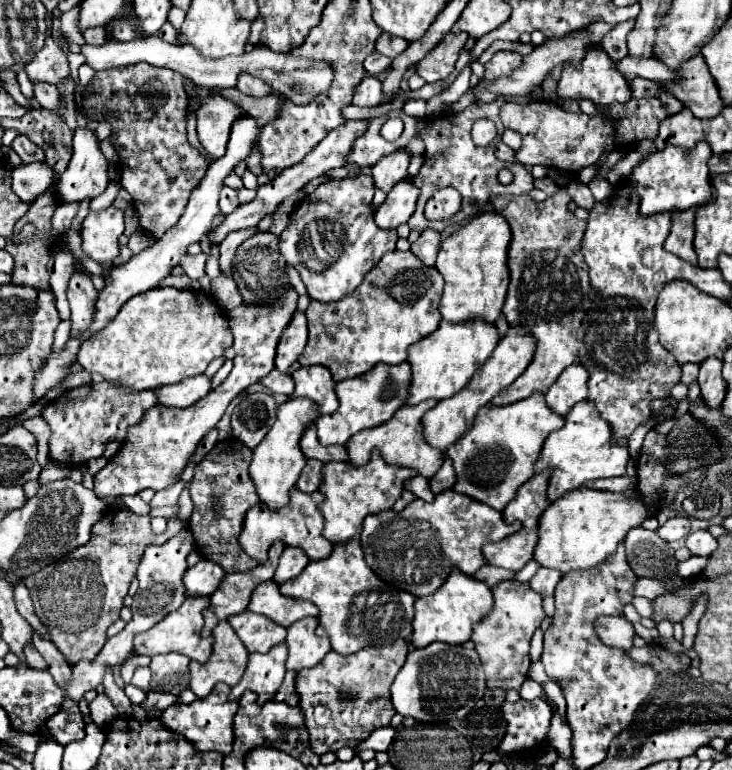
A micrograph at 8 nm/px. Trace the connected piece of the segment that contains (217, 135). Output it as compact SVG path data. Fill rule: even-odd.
M209 91L207 99L203 101L201 109L197 111L197 133L205 149L219 159L225 155L225 143L229 141L231 125L245 117L247 111L239 107L235 101Z

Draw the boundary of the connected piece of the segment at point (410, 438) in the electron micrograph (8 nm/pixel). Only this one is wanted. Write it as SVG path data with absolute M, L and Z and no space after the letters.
M429 399L417 405L405 405L401 407L393 419L389 419L387 423L383 423L381 427L369 429L369 431L359 431L357 435L353 435L353 439L349 439L349 443L345 447L349 447L349 463L353 465L365 465L371 457L371 451L377 449L381 453L381 457L389 463L389 465L397 465L397 467L413 467L419 471L419 475L431 479L443 465L443 451L431 447L425 437L423 437L423 427L421 427L421 417L425 415L427 409L435 407L439 401Z

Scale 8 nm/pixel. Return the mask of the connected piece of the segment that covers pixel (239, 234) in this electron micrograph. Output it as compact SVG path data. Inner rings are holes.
M249 227L249 229L243 229L243 231L233 231L233 233L229 233L229 235L221 241L221 245L219 245L219 247L221 247L219 267L221 267L221 271L223 271L223 273L231 275L229 263L231 263L231 259L233 259L233 255L235 255L237 247L239 247L243 241L247 241L249 237L257 235L257 233L259 233L259 229L257 229L257 227Z

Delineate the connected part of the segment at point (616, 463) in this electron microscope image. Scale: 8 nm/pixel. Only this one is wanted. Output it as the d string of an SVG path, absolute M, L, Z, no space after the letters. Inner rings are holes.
M591 401L577 403L569 415L565 417L565 427L553 431L541 451L541 459L537 465L555 465L549 481L547 495L551 501L557 501L571 489L583 487L587 481L599 477L621 477L625 475L625 467L629 461L629 451L625 445L613 441L613 433L609 423L599 415L597 407Z

